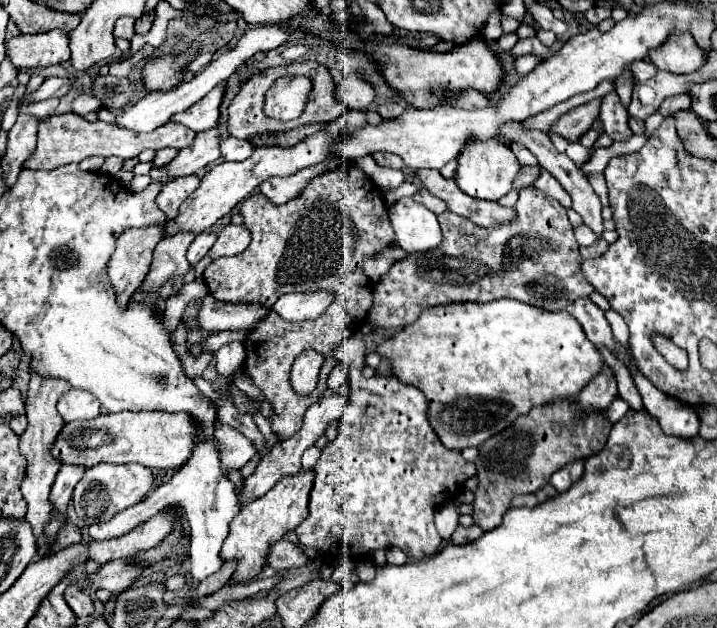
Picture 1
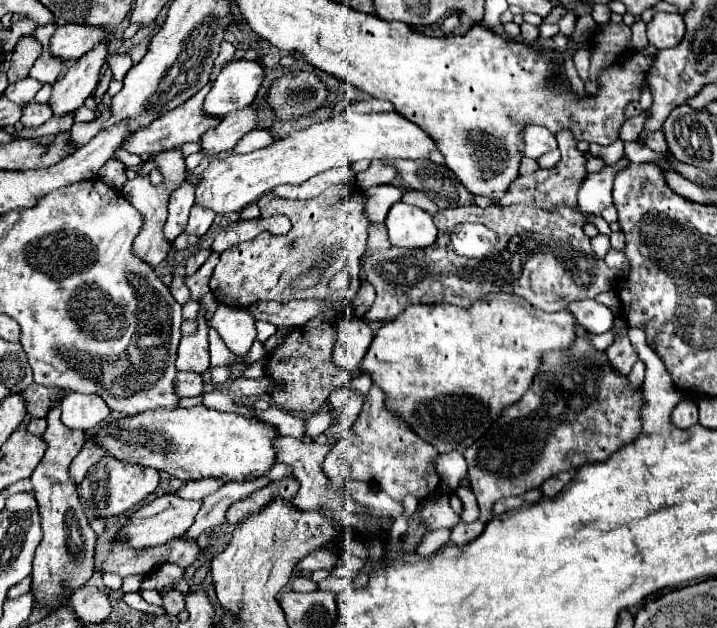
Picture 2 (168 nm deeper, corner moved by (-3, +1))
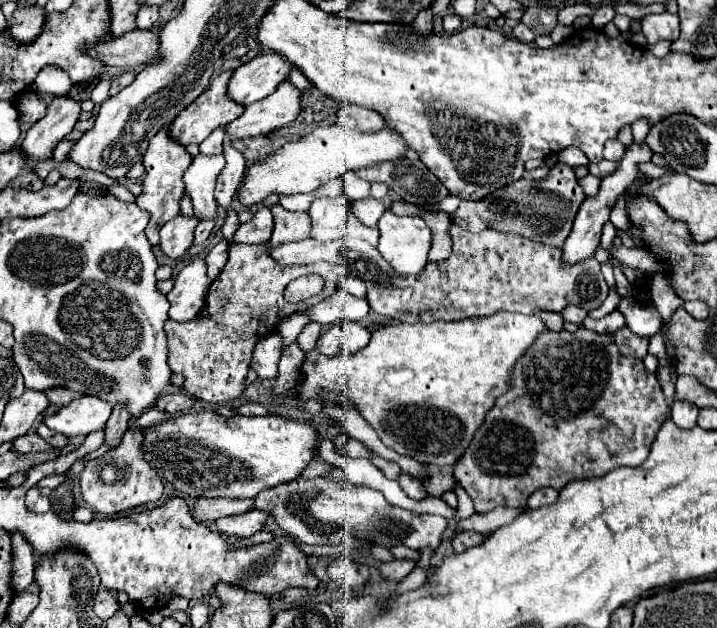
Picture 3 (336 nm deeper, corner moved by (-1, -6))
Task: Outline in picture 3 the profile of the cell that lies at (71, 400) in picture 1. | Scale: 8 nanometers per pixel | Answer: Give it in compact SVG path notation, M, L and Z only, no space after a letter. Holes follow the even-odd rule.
M81 396L79 400L73 400L65 408L61 408L57 414L45 416L43 422L65 436L87 436L99 428L105 426L105 422L111 416L113 406L97 396Z

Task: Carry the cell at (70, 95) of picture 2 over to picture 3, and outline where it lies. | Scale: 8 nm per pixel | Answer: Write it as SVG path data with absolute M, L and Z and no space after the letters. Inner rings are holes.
M71 96L53 98L47 108L47 116L29 128L21 142L21 152L31 172L35 172L35 164L53 158L55 146L73 130L79 114L81 106Z

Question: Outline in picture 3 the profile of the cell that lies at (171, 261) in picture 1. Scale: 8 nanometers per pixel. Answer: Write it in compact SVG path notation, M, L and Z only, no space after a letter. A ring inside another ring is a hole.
M197 154L183 176L187 194L193 200L195 216L199 220L209 220L209 218L215 220L217 216L217 204L213 198L213 190L217 184L217 176L223 168L225 168L224 156Z

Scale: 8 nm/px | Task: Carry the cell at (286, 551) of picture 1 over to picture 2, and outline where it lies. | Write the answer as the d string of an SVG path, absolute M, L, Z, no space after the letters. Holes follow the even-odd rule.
M315 549L313 553L309 553L301 561L297 561L297 569L301 573L307 573L307 571L311 573L317 569L333 569L335 563L337 563L337 555L333 555L327 549Z

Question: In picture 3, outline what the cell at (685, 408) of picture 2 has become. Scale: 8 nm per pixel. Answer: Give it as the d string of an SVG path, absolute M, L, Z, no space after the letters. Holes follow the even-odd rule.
M675 400L671 406L671 420L679 428L695 428L697 414L699 414L699 408L691 402L685 402L685 400Z

